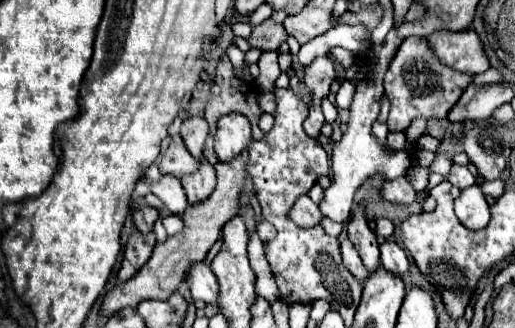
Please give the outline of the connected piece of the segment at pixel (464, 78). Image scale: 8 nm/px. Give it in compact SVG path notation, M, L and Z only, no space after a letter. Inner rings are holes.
M407 37L397 55L393 57L389 71L385 75L385 95L391 103L387 127L389 131L405 131L413 119L425 117L425 119L443 119L447 117L449 109L457 103L459 95L467 89L467 85L473 81L471 73L455 71L439 59L435 59L435 53L431 51L431 45L423 37Z

